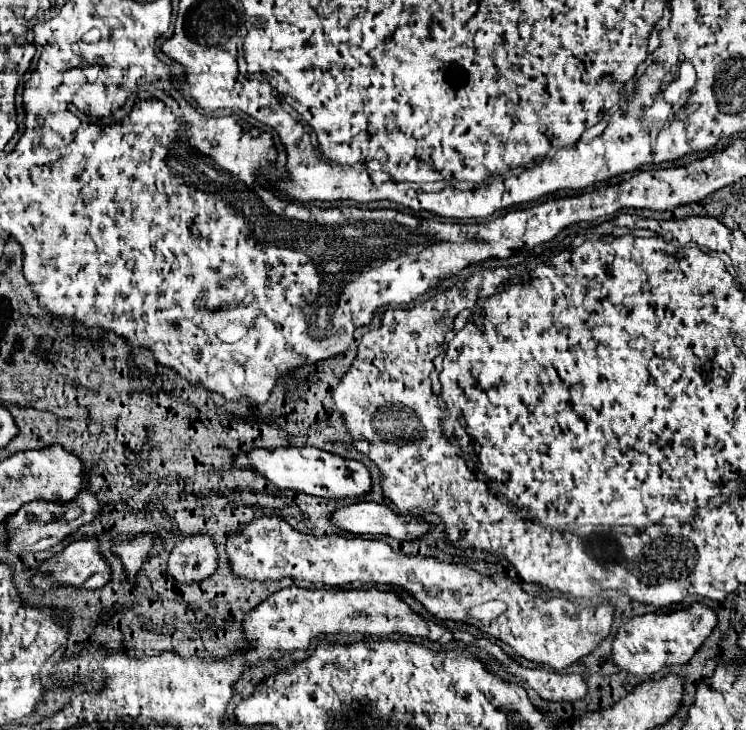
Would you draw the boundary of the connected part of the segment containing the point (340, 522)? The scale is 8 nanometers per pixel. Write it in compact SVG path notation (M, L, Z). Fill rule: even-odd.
M367 499L335 509L329 521L341 531L353 535L389 535L393 539L407 539L407 535L409 539L415 539L429 529L429 525L423 521L395 515L387 505L379 505Z

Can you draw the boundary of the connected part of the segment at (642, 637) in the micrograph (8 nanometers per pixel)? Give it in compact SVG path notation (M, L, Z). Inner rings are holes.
M695 603L689 609L673 611L667 615L645 613L645 615L627 619L613 639L611 661L615 663L617 669L633 677L649 679L653 673L661 671L663 667L687 665L691 657L697 653L697 649L703 645L703 641L711 635L715 625L717 625L715 613L701 603Z

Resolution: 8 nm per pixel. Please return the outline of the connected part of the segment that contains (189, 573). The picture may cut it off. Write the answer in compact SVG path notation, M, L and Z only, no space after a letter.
M193 535L177 543L169 555L167 571L173 579L193 583L217 569L217 551L209 535Z

